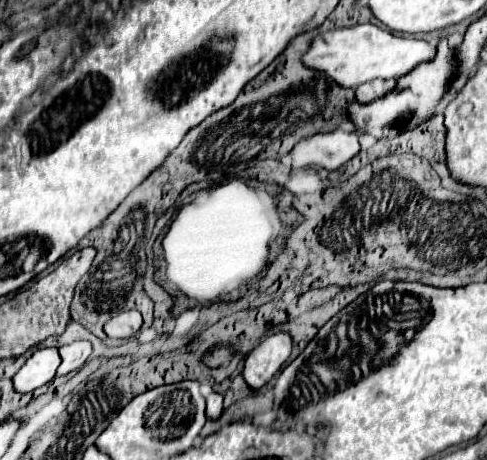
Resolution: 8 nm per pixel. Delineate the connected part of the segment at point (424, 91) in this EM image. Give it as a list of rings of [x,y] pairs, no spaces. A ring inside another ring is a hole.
[[[442,39],[438,43],[438,53],[432,61],[418,65],[416,69],[412,69],[408,75],[404,75],[402,79],[398,79],[398,87],[394,91],[390,91],[386,97],[380,97],[378,101],[360,105],[360,103],[352,103],[348,113],[356,125],[358,133],[370,133],[378,139],[386,137],[388,131],[392,127],[404,127],[408,121],[412,121],[412,127],[420,125],[424,119],[428,119],[436,105],[442,101],[442,97],[448,93],[448,81],[454,75],[454,53],[448,51],[448,41]]]

